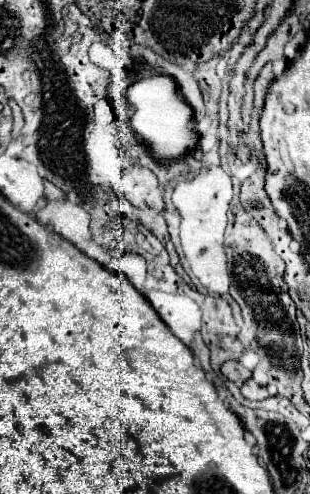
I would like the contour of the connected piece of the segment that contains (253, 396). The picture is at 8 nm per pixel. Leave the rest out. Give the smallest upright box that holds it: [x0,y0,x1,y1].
[241,380,269,400]

